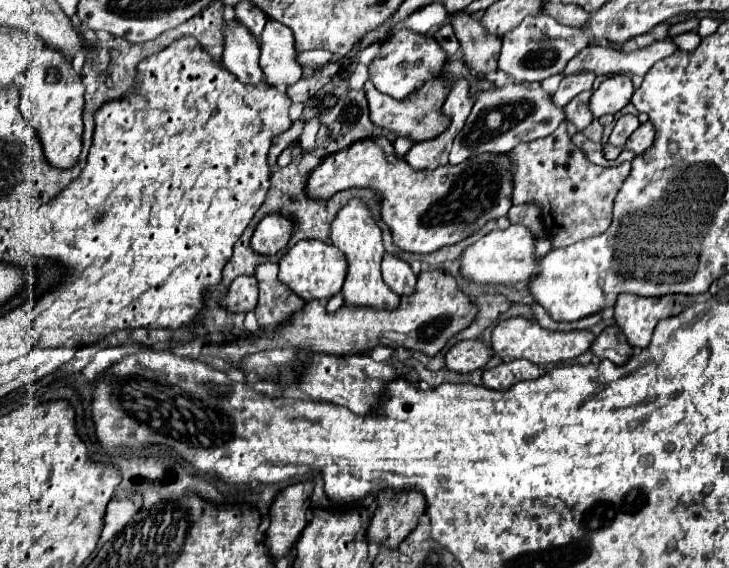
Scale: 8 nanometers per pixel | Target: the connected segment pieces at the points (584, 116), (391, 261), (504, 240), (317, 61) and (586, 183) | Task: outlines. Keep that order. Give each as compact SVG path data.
M592 90L578 94L576 98L572 98L566 106L564 106L564 114L566 114L566 122L574 124L578 130L584 130L590 122L592 122L592 114L588 112L588 100L592 96Z
M390 254L384 256L382 276L384 276L386 286L398 296L410 296L416 290L416 274L404 260L396 256L390 256Z
M510 226L506 230L492 230L482 236L478 242L468 246L460 258L460 272L468 282L476 282L478 286L488 284L508 284L508 282L528 282L536 268L534 252L534 236L524 226Z
M308 50L308 52L298 52L298 62L302 68L324 68L330 62L334 62L334 54L328 50Z
M560 124L552 136L532 144L518 144L506 154L512 166L512 204L536 204L552 248L570 246L590 236L602 234L612 224L612 204L630 172L630 162L620 166L598 166L588 160L582 148L572 144L566 124Z

